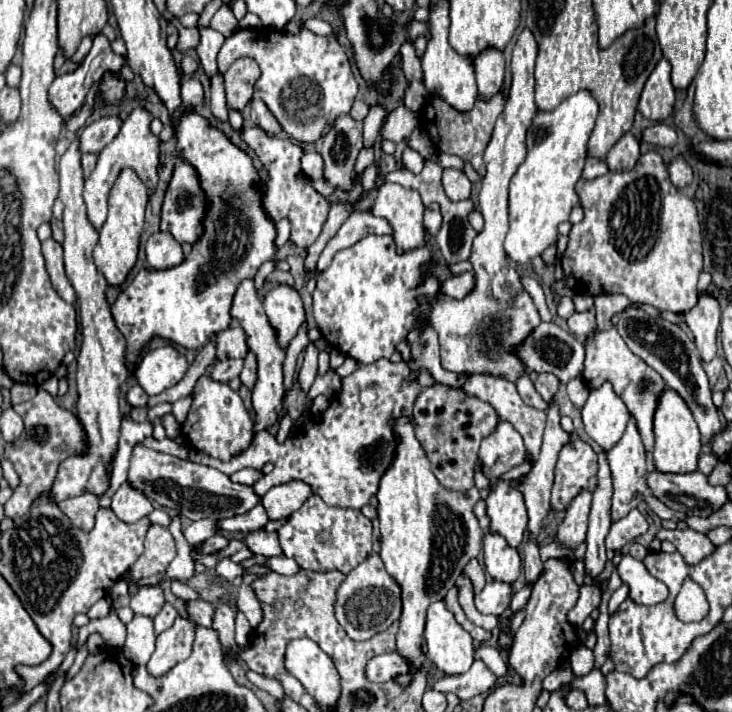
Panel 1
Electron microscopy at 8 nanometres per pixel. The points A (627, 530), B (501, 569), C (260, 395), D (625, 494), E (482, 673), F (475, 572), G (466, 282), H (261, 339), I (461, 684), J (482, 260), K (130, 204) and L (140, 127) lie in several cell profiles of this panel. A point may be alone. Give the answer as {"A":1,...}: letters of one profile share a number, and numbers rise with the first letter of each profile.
{"A":1,"B":2,"C":3,"D":4,"E":5,"F":6,"G":7,"H":3,"I":5,"J":8,"K":9,"L":10}

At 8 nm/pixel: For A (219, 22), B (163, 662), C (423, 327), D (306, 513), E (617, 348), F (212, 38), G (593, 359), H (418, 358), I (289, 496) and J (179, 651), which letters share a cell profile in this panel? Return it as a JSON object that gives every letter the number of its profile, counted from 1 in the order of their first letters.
{"A":1,"B":2,"C":3,"D":4,"E":5,"F":6,"G":5,"H":3,"I":7,"J":2}

